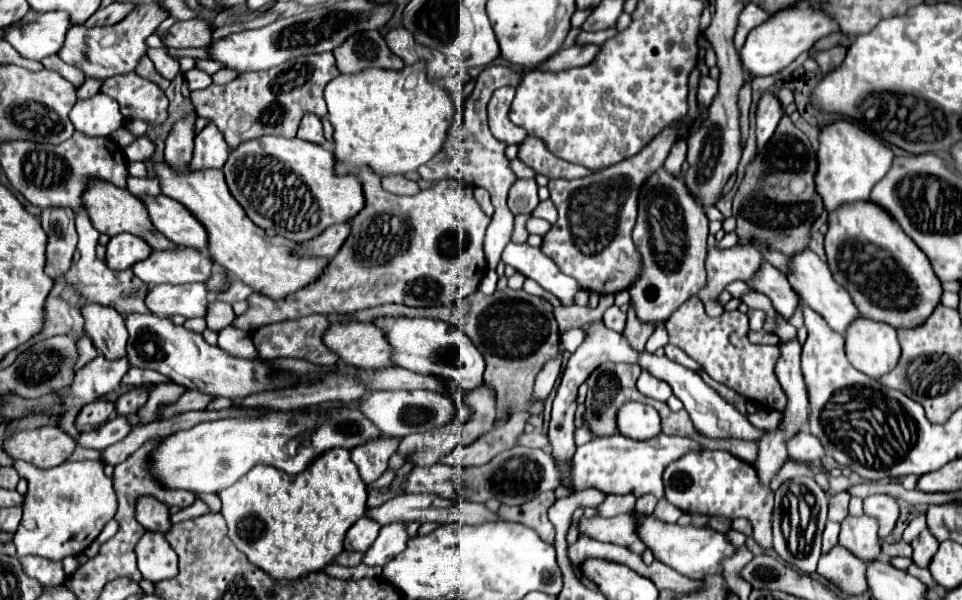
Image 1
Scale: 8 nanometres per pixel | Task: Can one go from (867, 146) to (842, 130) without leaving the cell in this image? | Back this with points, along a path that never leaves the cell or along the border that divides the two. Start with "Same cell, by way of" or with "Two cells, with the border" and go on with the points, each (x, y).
Same cell, by way of (855, 140)

